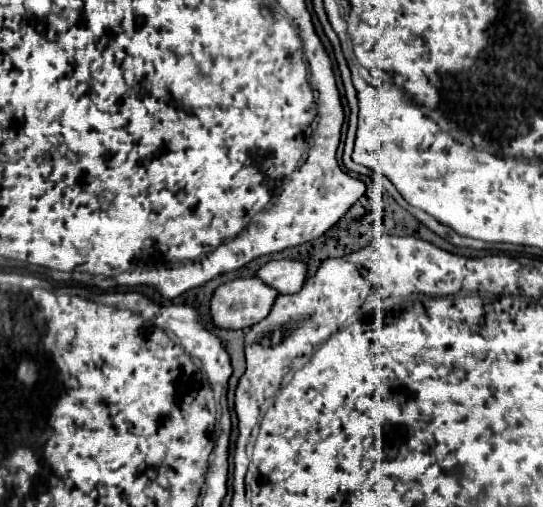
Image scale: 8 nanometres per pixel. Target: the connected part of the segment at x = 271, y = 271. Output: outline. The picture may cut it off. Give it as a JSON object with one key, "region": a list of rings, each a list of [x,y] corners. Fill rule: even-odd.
{"region":[[[294,259],[268,261],[256,275],[270,287],[276,287],[278,293],[298,293],[308,277],[308,265]]]}

